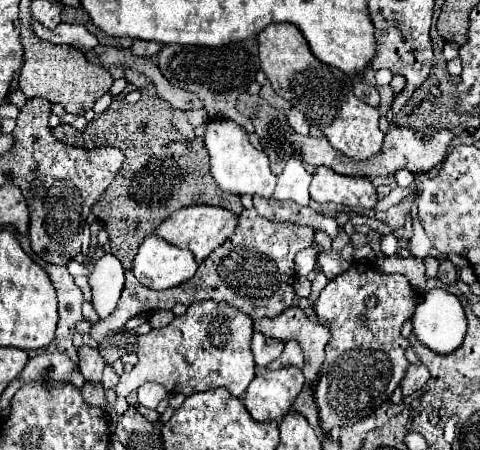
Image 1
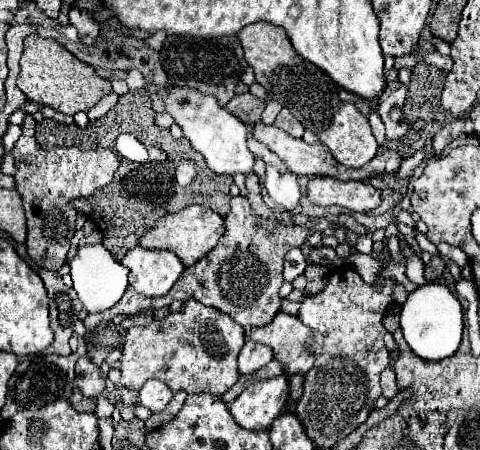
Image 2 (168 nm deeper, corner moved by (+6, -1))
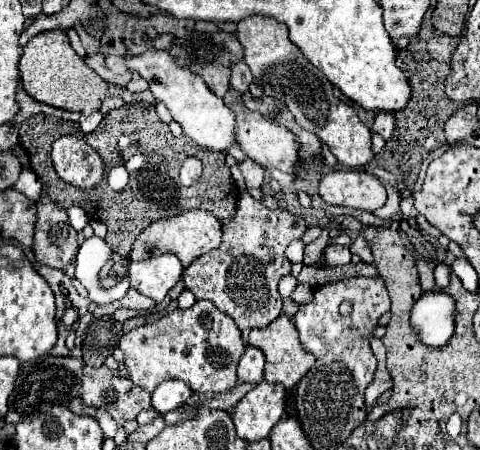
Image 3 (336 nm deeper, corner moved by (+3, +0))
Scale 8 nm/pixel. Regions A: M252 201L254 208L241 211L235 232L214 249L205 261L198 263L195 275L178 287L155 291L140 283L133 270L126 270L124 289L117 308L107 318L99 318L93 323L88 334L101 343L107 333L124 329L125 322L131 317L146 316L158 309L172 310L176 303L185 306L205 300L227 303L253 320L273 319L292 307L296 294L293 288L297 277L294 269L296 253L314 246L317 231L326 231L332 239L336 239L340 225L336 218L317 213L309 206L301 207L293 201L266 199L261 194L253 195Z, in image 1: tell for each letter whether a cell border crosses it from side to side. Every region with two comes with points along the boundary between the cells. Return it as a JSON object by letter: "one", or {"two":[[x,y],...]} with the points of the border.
{"A":{"two":[[253,208],[271,220],[306,224],[316,231]]}}

